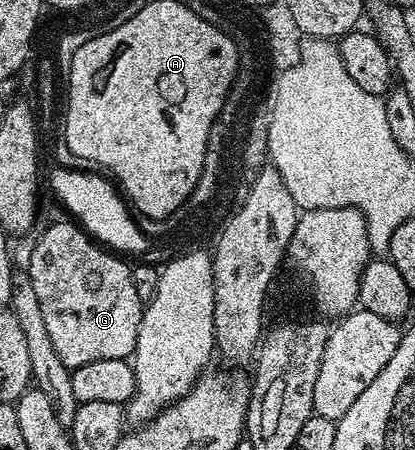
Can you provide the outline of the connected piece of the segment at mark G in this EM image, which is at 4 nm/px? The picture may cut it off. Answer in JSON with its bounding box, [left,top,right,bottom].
[26,221,142,368]

